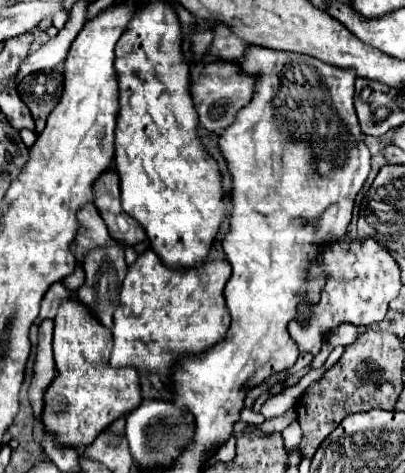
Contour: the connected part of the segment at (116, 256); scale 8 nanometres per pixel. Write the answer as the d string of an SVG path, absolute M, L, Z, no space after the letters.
M106 247L106 249L94 249L92 253L86 255L84 261L84 271L86 271L86 281L84 285L78 289L76 299L82 305L88 305L88 311L104 325L104 327L112 327L112 315L118 307L118 293L120 293L120 285L122 279L126 275L126 261L124 261L124 249L120 247Z

